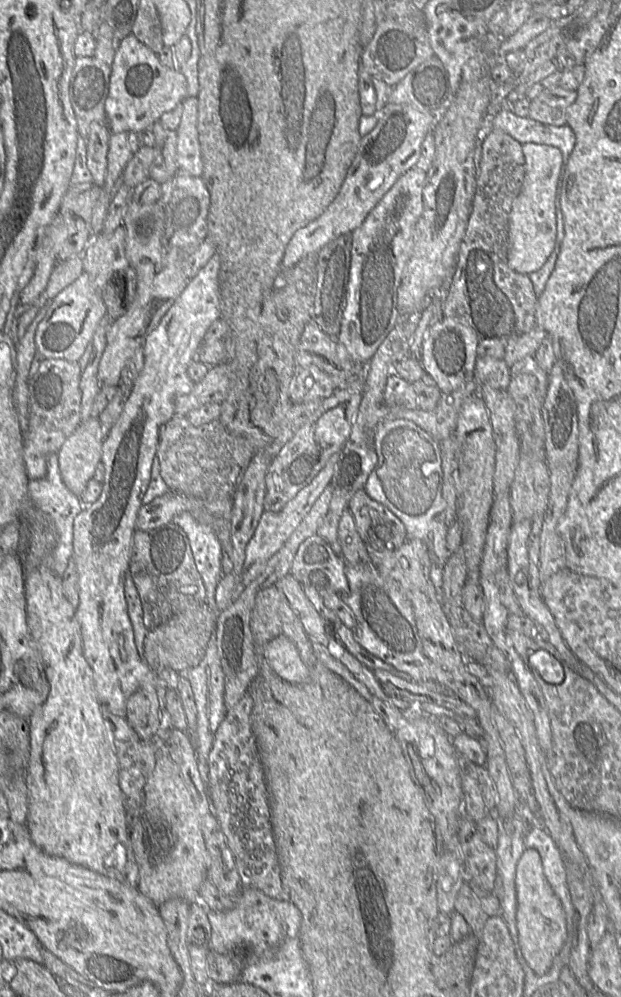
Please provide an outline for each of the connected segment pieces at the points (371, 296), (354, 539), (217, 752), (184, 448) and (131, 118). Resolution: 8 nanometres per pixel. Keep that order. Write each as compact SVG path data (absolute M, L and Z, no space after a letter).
M418 167L407 170L369 212L363 223L352 231L347 301L337 339L345 347L351 359L356 362L368 364L390 331L403 318L397 309L398 287L413 249L415 226L423 212L423 187L426 173Z
M345 510L338 525L339 553L345 562L351 564L369 564L372 560L366 545L361 539L349 510Z
M248 692L226 712L214 734L208 755L206 788L212 809L234 858L242 886L254 887L268 897L288 900L270 824L263 768L251 729L253 699Z
M174 415L160 429L156 457L161 477L171 491L213 501L220 497L234 497L254 453L245 437L227 430L219 419L194 426L187 416Z
M130 34L118 44L112 63L109 93L105 102L107 124L111 133L143 132L159 122L161 116L173 110L188 97L187 80L179 70L162 65L158 55Z

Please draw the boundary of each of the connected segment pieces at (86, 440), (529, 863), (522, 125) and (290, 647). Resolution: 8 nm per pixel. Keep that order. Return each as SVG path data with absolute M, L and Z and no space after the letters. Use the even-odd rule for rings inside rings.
M90 417L79 424L58 452L62 480L78 498L93 478L97 464L101 462L106 434L99 418Z
M525 848L516 865L515 889L517 899L516 926L522 957L538 976L544 975L566 940L566 916L560 899L543 873L537 850Z
M502 107L493 118L493 127L504 131L521 144L537 143L557 147L562 153L559 181L563 182L569 155L575 146L575 134L568 124L555 126L529 117L519 117L509 107Z
M279 635L261 649L262 657L284 681L299 684L306 682L309 670L302 661L295 644L286 636Z

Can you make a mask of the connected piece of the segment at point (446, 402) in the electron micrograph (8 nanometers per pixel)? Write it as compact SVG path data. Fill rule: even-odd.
M474 380L465 388L449 394L442 393L436 408L432 411L388 409L388 417L412 421L440 442L454 435L461 403L467 394L477 392L477 388Z

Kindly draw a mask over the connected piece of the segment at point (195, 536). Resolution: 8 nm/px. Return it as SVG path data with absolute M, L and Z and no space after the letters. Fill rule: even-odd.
M188 512L176 515L172 522L182 528L189 539L194 562L206 590L205 602L218 616L221 611L215 601L215 591L223 576L221 544L209 526L200 524Z

